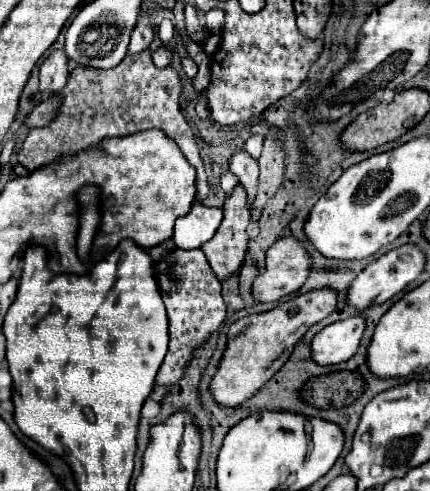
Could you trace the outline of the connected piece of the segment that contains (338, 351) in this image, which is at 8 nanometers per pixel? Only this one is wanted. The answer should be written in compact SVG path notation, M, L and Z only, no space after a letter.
M352 316L320 330L312 340L312 360L320 366L340 364L352 358L360 346L366 320Z

